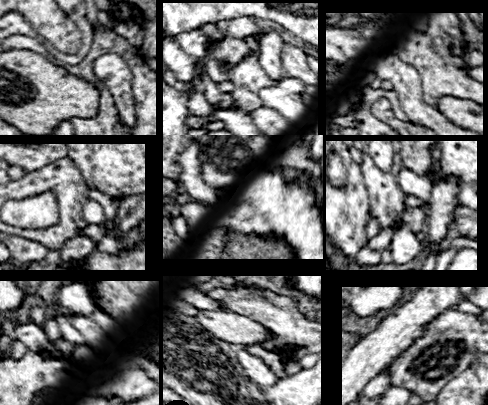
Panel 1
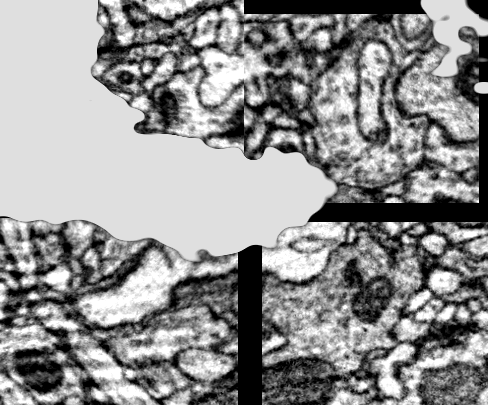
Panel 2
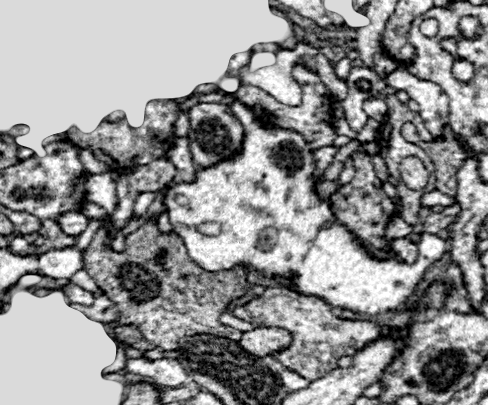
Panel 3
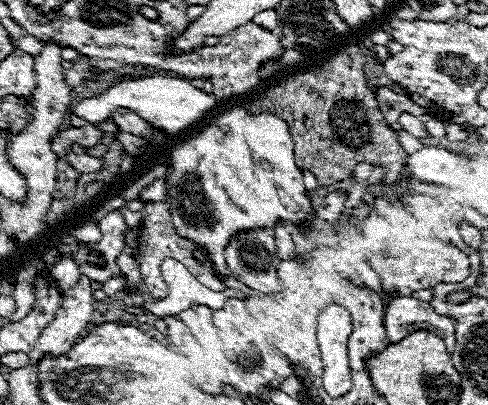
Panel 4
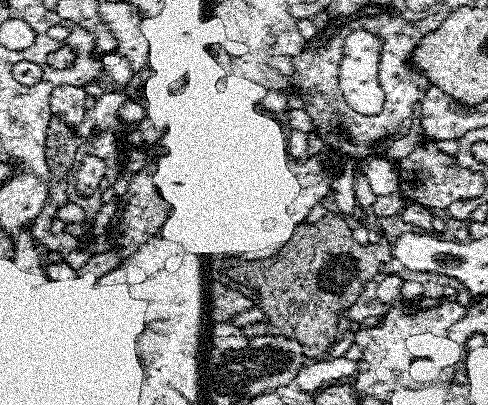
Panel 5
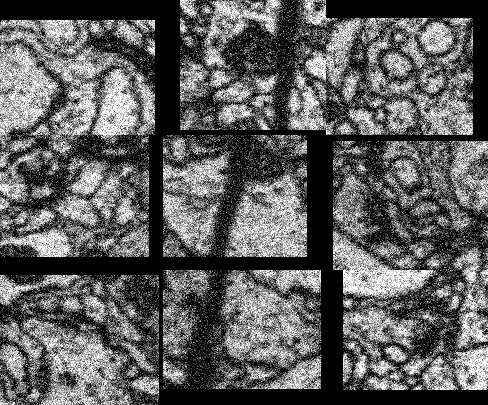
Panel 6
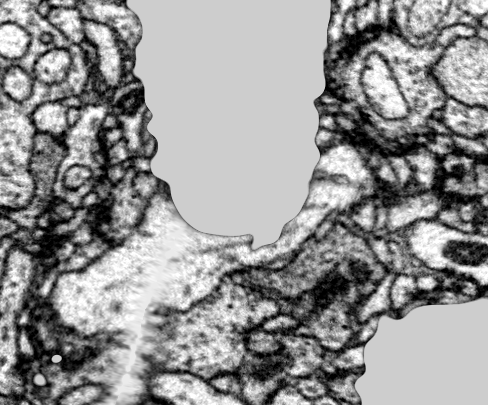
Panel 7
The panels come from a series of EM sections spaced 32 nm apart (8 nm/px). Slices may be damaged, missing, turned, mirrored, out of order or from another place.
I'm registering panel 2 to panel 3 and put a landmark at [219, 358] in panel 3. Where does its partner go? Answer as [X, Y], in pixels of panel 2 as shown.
[290, 386]

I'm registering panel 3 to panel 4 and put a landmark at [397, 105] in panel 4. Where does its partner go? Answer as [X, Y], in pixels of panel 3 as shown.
[100, 311]

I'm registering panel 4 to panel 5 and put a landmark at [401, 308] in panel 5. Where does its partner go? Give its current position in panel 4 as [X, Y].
[424, 108]

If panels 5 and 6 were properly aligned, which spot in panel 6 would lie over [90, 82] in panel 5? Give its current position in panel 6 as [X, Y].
[377, 95]

